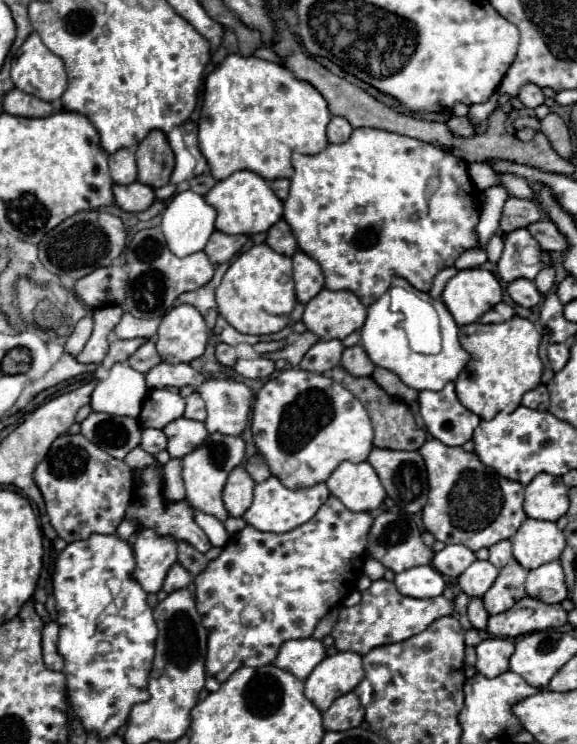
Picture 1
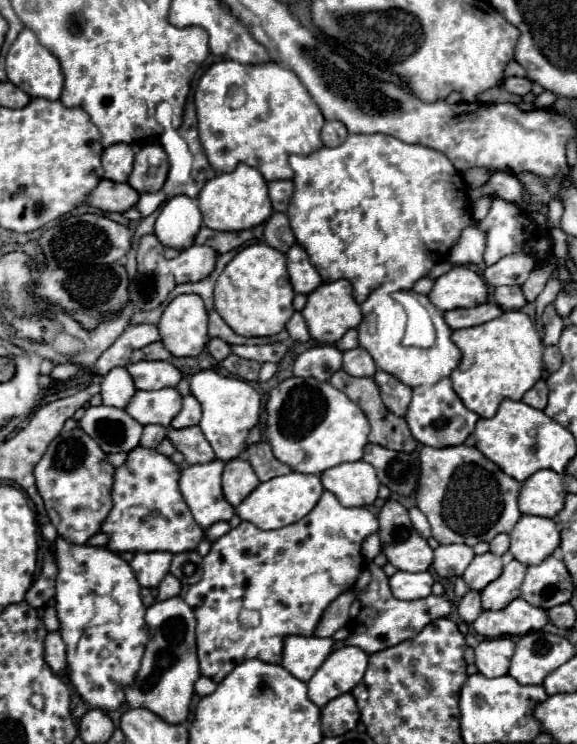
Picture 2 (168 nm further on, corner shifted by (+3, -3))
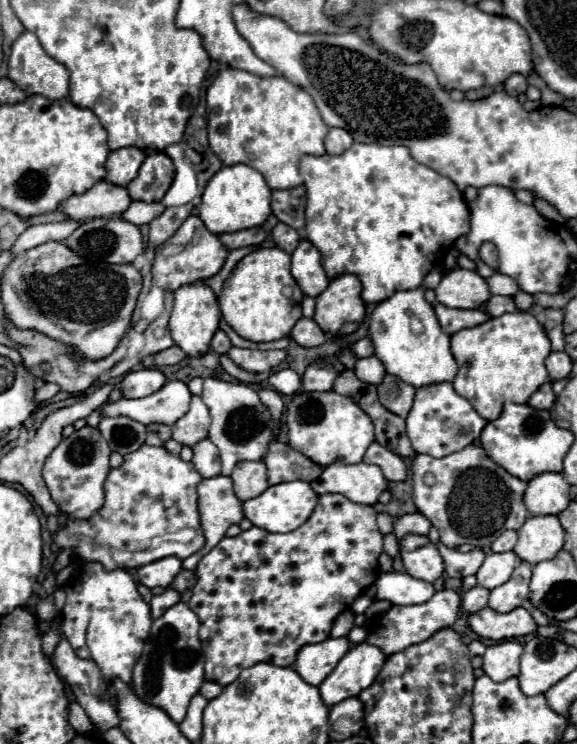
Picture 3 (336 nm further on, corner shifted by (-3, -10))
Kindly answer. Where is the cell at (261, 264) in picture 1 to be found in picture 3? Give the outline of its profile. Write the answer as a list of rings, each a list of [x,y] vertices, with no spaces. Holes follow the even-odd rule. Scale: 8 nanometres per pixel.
[[[274,246],[274,248],[258,248],[250,252],[248,256],[244,256],[244,260],[240,260],[240,264],[236,264],[236,268],[232,270],[232,276],[224,282],[218,302],[220,302],[224,320],[234,328],[238,336],[250,342],[272,342],[272,340],[280,340],[288,336],[294,324],[302,318],[302,312],[300,312],[302,298],[304,294],[290,274],[290,254]]]

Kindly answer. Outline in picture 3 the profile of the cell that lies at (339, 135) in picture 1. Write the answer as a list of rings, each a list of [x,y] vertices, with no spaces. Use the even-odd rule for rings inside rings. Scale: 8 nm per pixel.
[[[330,128],[324,144],[328,154],[342,154],[352,146],[352,136],[344,128]]]

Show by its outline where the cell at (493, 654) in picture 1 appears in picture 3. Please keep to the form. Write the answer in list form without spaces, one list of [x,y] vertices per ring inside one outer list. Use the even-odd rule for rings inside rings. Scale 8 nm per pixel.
[[[500,642],[488,646],[482,660],[482,670],[496,682],[504,682],[506,678],[518,676],[518,662],[520,662],[522,646],[516,642]]]

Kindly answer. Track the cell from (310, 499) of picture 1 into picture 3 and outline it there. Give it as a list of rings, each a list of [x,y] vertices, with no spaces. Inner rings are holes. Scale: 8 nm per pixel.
[[[294,480],[294,482],[284,482],[284,484],[276,484],[270,486],[266,492],[262,492],[260,496],[246,500],[244,502],[244,516],[258,528],[264,528],[268,532],[292,532],[298,526],[302,526],[310,514],[314,512],[318,504],[318,494],[312,492],[310,482],[304,480]]]

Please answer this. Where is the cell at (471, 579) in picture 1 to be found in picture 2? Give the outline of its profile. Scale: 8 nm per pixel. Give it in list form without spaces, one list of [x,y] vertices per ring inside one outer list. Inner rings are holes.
[[[484,553],[484,555],[476,555],[472,559],[472,563],[468,565],[468,569],[464,571],[464,581],[470,589],[474,591],[482,591],[488,583],[492,583],[494,579],[500,577],[502,573],[502,557],[494,555],[494,553]]]

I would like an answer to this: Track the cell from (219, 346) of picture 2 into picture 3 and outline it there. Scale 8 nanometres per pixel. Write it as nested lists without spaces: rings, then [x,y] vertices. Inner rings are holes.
[[[218,330],[218,332],[214,334],[214,338],[212,338],[210,348],[212,348],[216,354],[226,354],[226,352],[228,352],[228,348],[232,348],[232,344],[230,344],[228,336],[226,336],[222,330]]]

